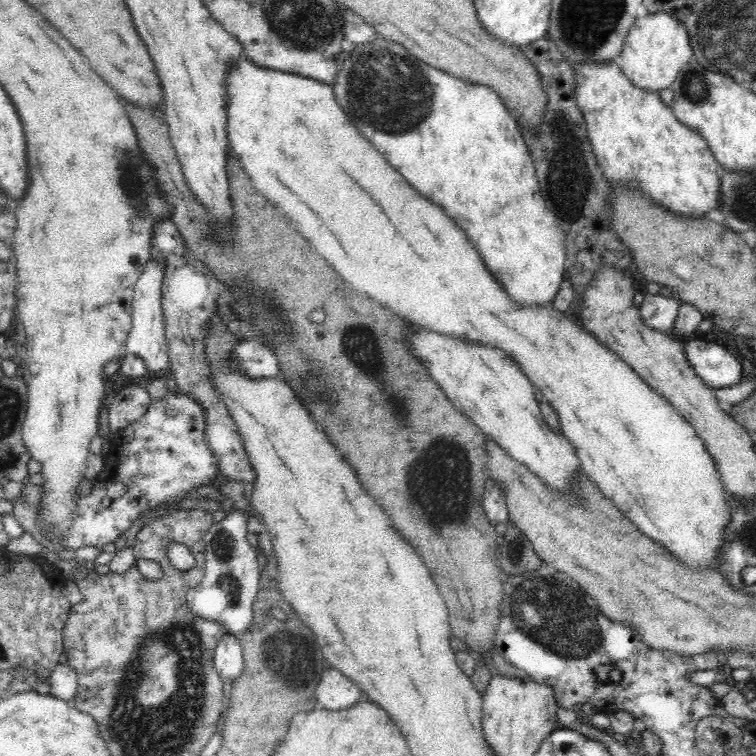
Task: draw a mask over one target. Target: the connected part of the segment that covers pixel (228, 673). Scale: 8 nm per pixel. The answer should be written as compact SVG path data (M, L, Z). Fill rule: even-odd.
M224 634L214 648L213 664L222 681L236 681L242 674L245 662L238 636Z

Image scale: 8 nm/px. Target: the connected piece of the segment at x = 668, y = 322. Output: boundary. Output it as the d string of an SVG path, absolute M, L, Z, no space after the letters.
M659 293L644 295L643 303L638 308L642 322L658 332L667 333L673 328L681 302L677 296L668 298Z

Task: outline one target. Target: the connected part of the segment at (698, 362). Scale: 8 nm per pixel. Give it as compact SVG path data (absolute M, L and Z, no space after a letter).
M695 339L683 345L683 351L688 364L709 389L729 387L731 384L736 384L739 378L744 375L738 357L730 354L726 346L720 342Z

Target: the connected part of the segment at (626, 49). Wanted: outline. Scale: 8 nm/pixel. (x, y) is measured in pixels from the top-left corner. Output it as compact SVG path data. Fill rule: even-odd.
M666 12L644 13L628 30L622 53L618 59L624 76L646 92L660 92L671 88L678 73L694 58L691 40L684 25Z

